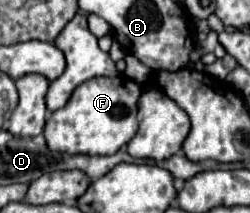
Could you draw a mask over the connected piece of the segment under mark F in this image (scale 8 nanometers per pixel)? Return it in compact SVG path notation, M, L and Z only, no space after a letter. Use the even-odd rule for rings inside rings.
M127 76L91 78L75 88L67 106L51 114L45 124L45 140L53 152L65 154L115 154L137 132L137 102L141 86Z

